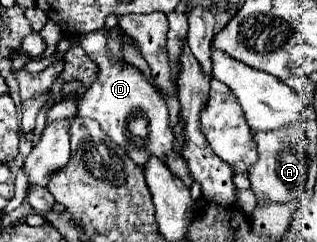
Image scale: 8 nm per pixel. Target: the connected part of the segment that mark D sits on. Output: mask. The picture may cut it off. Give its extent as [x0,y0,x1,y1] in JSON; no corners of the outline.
[79,30,173,168]

